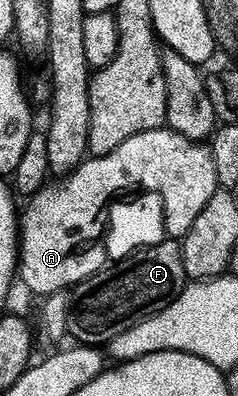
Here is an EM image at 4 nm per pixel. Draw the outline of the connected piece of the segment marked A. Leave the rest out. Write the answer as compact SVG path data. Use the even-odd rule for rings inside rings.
M161 126L154 130L146 130L145 132L134 134L130 138L126 138L126 142L122 142L117 148L104 156L89 155L73 172L69 172L63 178L57 180L60 180L57 184L52 184L52 182L45 183L36 193L27 197L25 204L28 205L26 205L25 208L23 205L22 211L18 216L18 280L19 283L21 280L30 291L37 292L37 297L40 298L48 296L51 292L62 292L71 289L73 286L79 284L81 280L87 280L89 276L93 276L95 272L105 267L104 222L100 216L100 208L104 206L104 200L108 200L108 192L112 192L112 188L120 188L120 184L148 184L148 188L160 188L160 192L164 192L164 197L162 199L166 202L166 226L164 227L164 231L172 238L182 238L188 233L190 226L194 222L194 218L198 218L198 214L202 214L202 206L206 206L206 202L210 202L212 195L218 191L211 147L209 147L207 143L186 138L167 126Z

